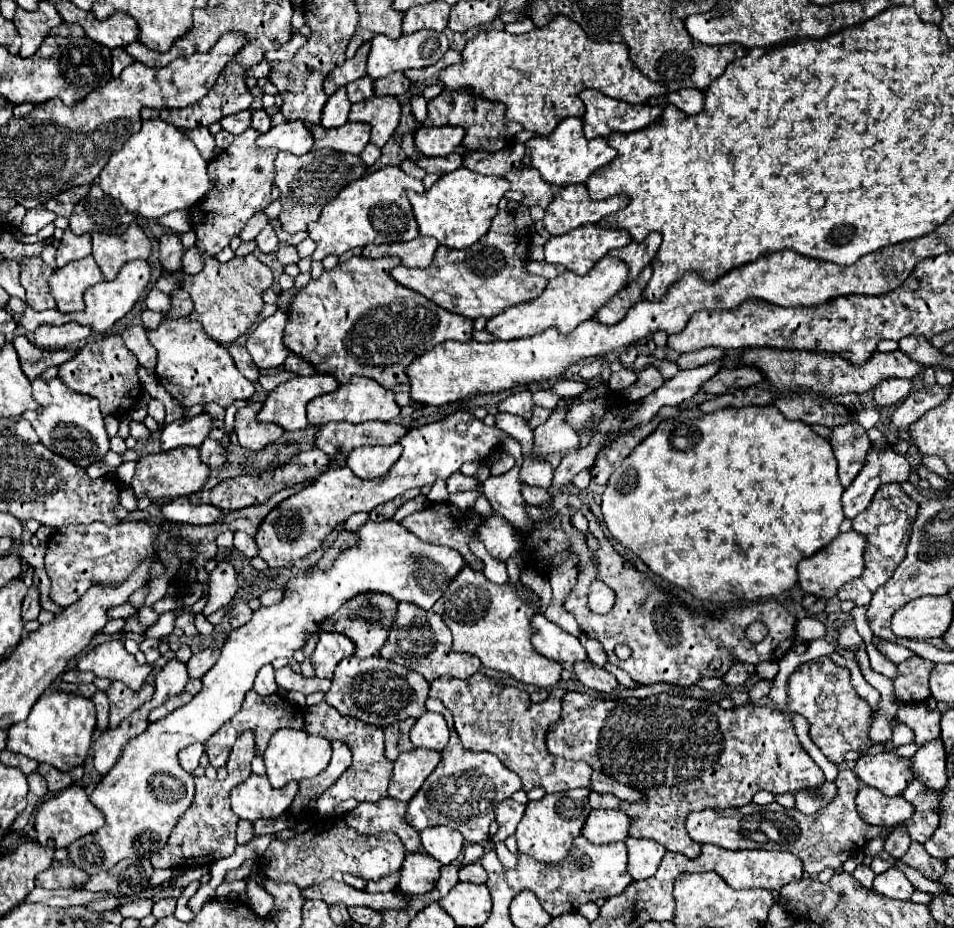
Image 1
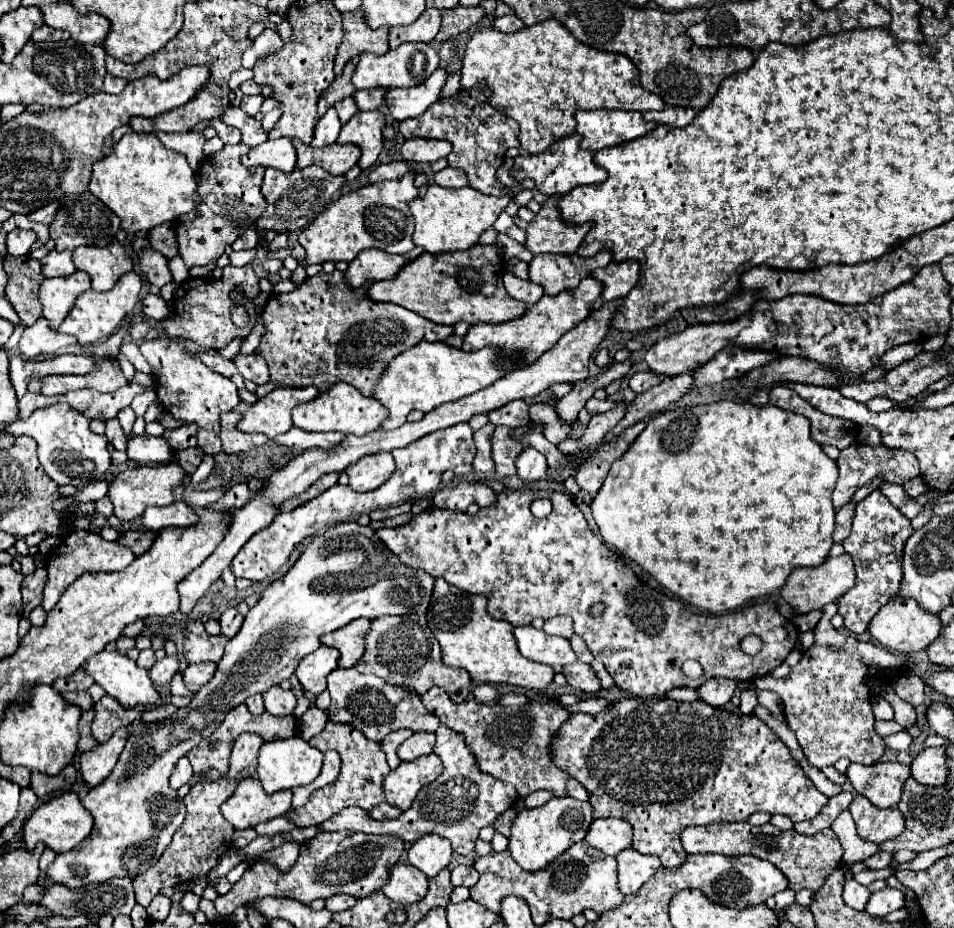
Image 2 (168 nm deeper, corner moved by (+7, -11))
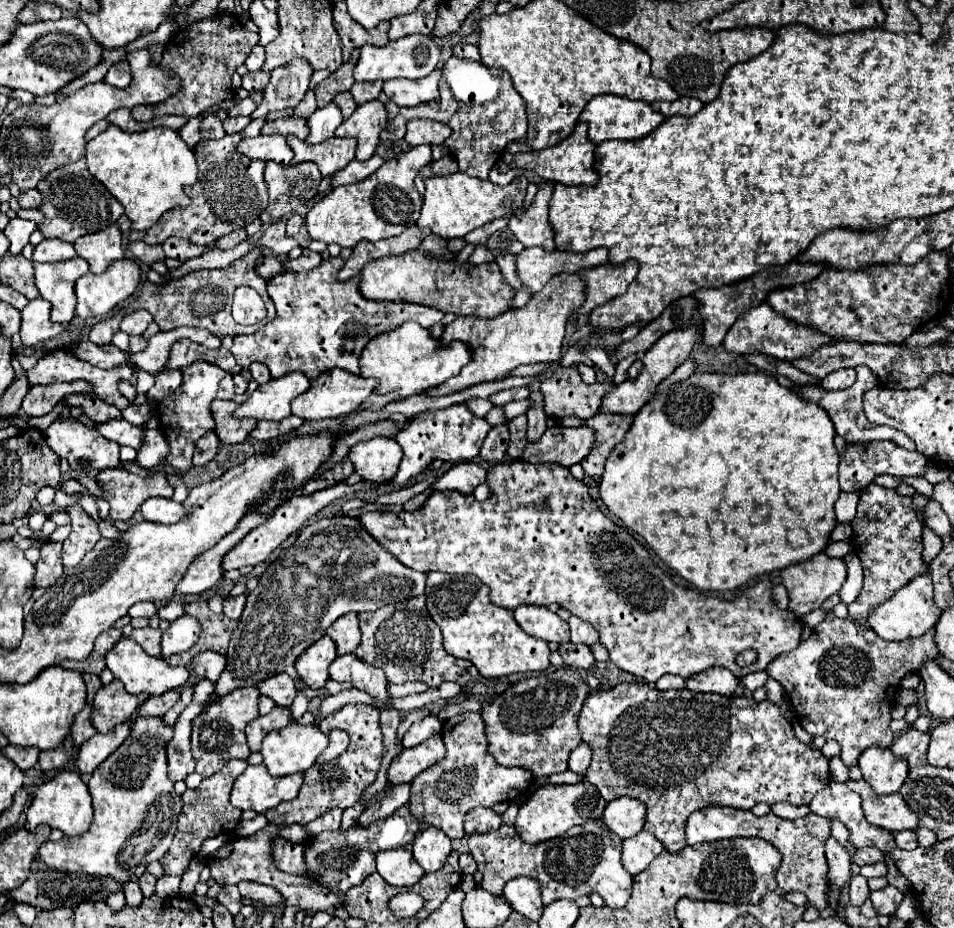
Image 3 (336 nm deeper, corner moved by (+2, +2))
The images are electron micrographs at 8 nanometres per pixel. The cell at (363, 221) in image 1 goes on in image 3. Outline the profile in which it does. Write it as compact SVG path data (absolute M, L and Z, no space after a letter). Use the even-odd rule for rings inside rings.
M431 146L409 148L399 156L387 160L383 168L379 168L369 178L333 188L321 202L317 202L307 218L305 226L313 240L323 240L327 244L339 244L353 248L361 240L377 242L381 238L397 236L405 232L409 226L417 224L421 210L421 196L413 184L419 168L431 162Z

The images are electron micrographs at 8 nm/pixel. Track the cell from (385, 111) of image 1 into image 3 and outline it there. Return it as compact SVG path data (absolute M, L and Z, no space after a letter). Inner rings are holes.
M381 100L365 102L357 106L351 118L335 130L335 136L353 136L357 138L357 160L369 160L379 146L379 134L387 124L387 112Z

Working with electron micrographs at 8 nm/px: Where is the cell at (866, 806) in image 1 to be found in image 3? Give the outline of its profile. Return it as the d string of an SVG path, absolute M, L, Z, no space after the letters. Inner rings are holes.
M849 780L847 786L861 796L863 814L869 824L885 828L893 834L917 828L917 816L907 808L907 802L901 794L879 796L865 780Z

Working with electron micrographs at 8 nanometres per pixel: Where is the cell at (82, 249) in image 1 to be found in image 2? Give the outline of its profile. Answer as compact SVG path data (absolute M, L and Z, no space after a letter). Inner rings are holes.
M52 249L40 263L42 263L44 277L66 277L66 275L72 275L76 271L70 251L60 253L60 251Z

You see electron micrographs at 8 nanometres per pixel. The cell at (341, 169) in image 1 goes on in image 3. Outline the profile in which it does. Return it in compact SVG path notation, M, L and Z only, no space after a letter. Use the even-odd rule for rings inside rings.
M267 162L265 182L267 182L267 188L269 188L269 204L267 204L265 212L261 214L263 224L277 222L279 218L289 218L291 214L305 216L309 212L309 208L323 198L323 196L319 196L321 180L323 180L323 176L319 172L319 168L315 168L315 164L311 164L311 162L289 164L289 166Z

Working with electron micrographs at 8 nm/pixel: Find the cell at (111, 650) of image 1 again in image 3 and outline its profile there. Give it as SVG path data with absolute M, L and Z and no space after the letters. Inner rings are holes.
M121 636L121 640L107 652L105 660L107 660L107 668L113 672L113 676L117 680L121 680L125 684L127 692L131 692L131 694L147 692L151 696L159 696L163 692L183 688L187 684L187 680L189 680L189 670L187 668L183 668L183 666L173 668L165 660L149 656L135 640L131 640L127 636Z

